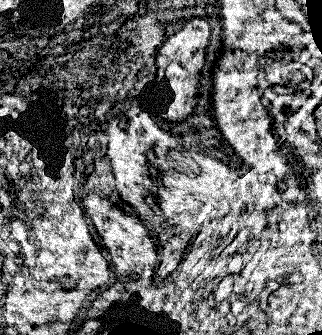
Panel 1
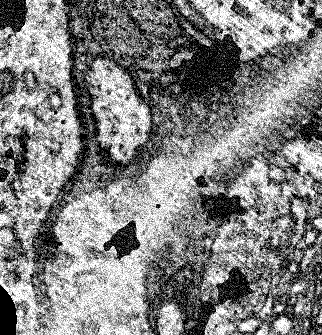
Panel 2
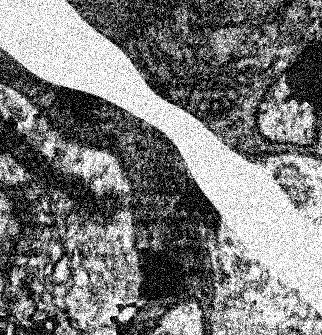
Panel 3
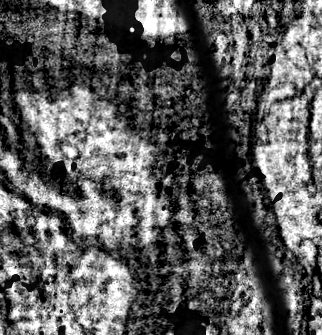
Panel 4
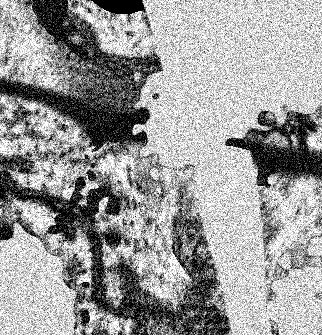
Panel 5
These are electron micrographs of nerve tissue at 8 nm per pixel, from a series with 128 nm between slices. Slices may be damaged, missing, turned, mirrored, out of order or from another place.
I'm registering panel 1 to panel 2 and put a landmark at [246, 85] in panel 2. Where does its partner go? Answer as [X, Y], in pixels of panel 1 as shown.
[43, 48]

